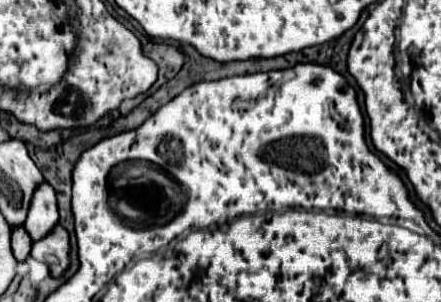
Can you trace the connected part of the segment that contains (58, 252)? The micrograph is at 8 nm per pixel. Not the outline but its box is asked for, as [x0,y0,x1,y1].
[32,224,70,278]

